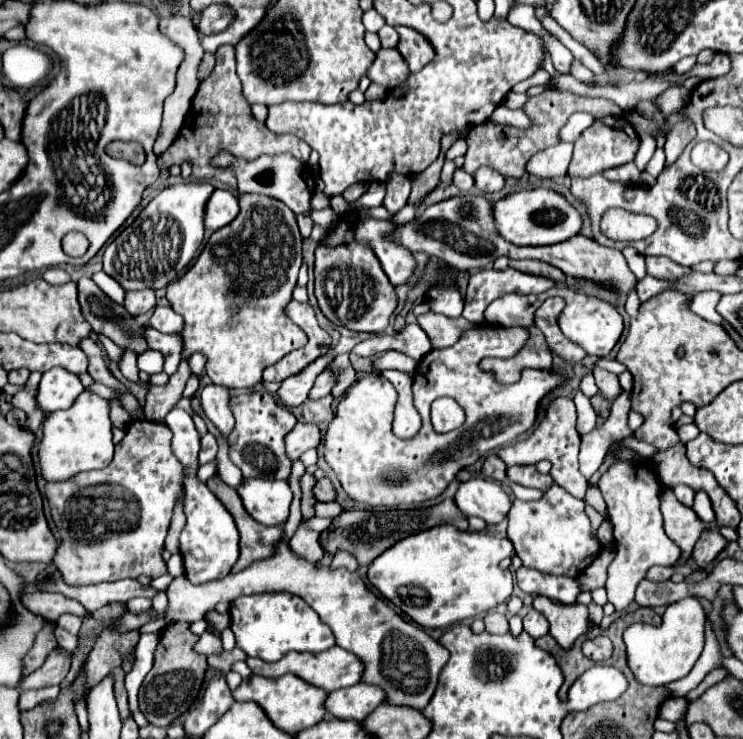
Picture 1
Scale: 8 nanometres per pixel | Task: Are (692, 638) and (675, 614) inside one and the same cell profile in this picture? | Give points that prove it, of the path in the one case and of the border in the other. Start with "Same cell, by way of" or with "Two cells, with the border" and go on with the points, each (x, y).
Same cell, by way of (683, 626)

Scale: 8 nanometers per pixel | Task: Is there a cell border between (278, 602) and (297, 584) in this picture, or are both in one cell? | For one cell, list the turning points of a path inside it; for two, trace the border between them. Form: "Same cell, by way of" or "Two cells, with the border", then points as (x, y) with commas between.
Two cells, with the border (231, 604), (238, 597), (243, 597), (244, 595), (288, 592), (304, 599), (330, 629)

